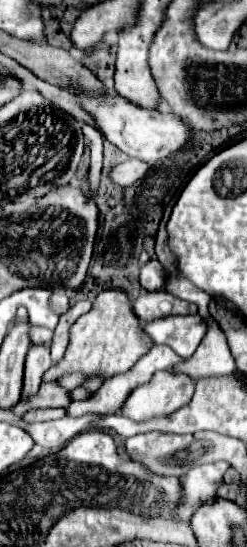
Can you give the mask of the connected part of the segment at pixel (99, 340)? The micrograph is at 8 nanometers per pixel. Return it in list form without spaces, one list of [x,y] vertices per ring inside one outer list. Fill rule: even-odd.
[[[109,289],[99,293],[97,299],[93,301],[91,311],[79,317],[71,325],[65,359],[49,369],[44,374],[42,382],[69,373],[81,373],[85,375],[81,387],[89,393],[95,393],[99,391],[103,381],[111,379],[117,373],[127,373],[137,363],[137,359],[143,353],[147,353],[147,349],[149,349],[149,341],[139,333],[139,323],[131,311],[127,295],[119,289]]]

